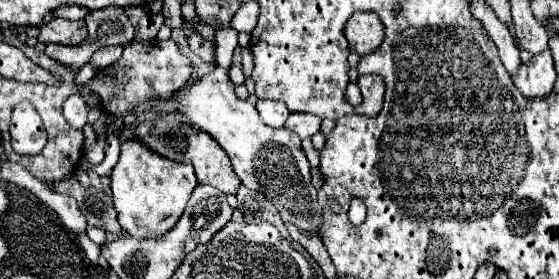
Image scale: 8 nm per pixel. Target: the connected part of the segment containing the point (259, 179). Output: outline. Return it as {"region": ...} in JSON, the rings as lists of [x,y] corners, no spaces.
{"region":[[[230,27],[216,31],[216,67],[212,73],[196,81],[192,87],[174,93],[178,113],[192,123],[208,131],[218,145],[228,153],[236,175],[248,189],[260,191],[278,209],[282,221],[294,223],[302,231],[318,235],[322,225],[322,207],[316,199],[316,189],[310,183],[310,163],[302,149],[300,137],[288,129],[272,129],[262,123],[256,107],[242,101],[234,93],[234,85],[228,79],[230,59],[238,47],[238,33]]]}

